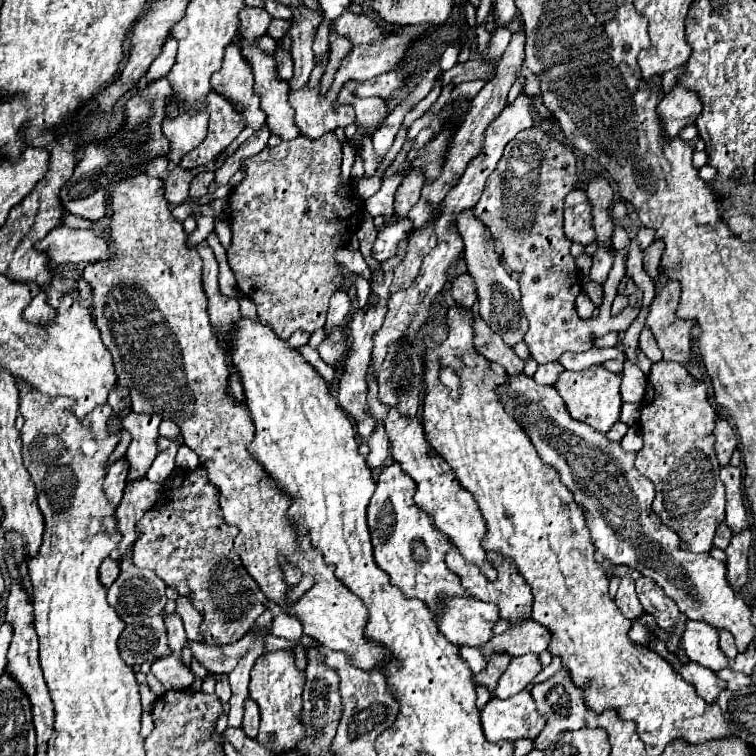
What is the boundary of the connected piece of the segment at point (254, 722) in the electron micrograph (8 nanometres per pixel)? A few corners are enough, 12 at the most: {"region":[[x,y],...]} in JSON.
{"region":[[245,699],[243,731],[255,737],[259,731],[259,707]]}

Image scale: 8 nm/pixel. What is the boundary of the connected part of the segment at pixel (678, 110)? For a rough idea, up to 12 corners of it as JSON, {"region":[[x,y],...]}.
{"region":[[673,87],[657,105],[665,141],[701,113],[689,89]]}

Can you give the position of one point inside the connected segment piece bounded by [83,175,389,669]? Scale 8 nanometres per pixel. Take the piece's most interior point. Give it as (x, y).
(148, 301)

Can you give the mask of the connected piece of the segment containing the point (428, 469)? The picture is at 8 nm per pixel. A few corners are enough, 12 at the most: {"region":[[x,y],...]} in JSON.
{"region":[[385,419],[415,503],[489,581],[497,573],[473,495],[425,441],[419,419]]}

